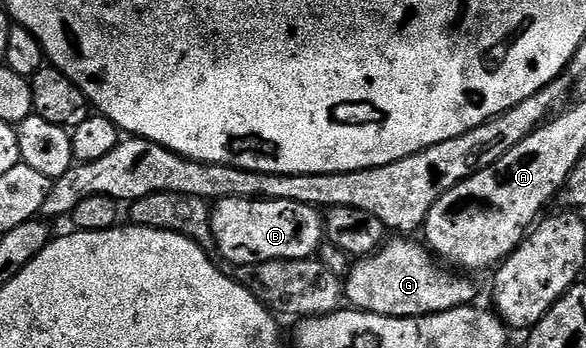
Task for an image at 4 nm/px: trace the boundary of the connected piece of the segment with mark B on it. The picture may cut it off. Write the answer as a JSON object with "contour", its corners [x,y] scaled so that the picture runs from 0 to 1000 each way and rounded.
{"contour":[[[382,572],[363,592],[358,618],[363,701],[372,704],[370,736],[411,767],[439,767],[461,750],[527,750],[553,701],[553,624],[529,589],[503,578],[462,578],[459,572]]]}

